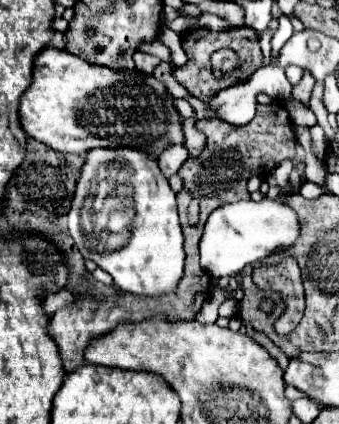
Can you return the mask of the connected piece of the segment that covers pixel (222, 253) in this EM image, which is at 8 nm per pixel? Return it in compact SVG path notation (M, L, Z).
M264 198L260 202L248 200L220 206L208 216L204 224L204 232L200 238L200 264L214 278L234 276L244 266L292 246L298 238L298 230L300 226L294 210L276 200Z

